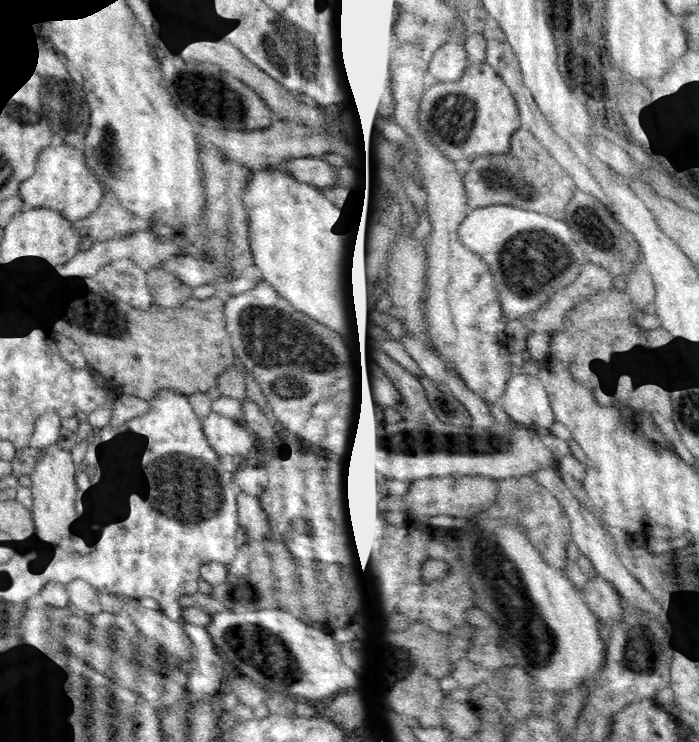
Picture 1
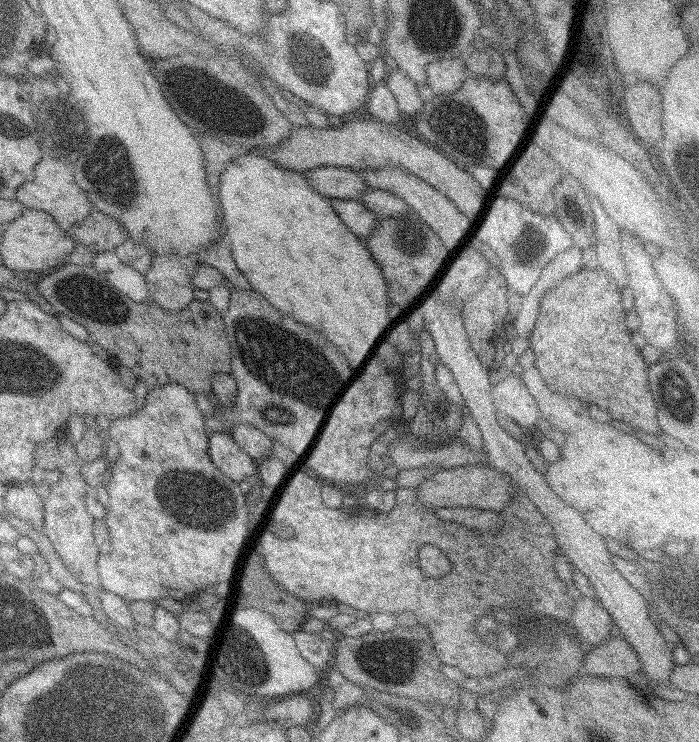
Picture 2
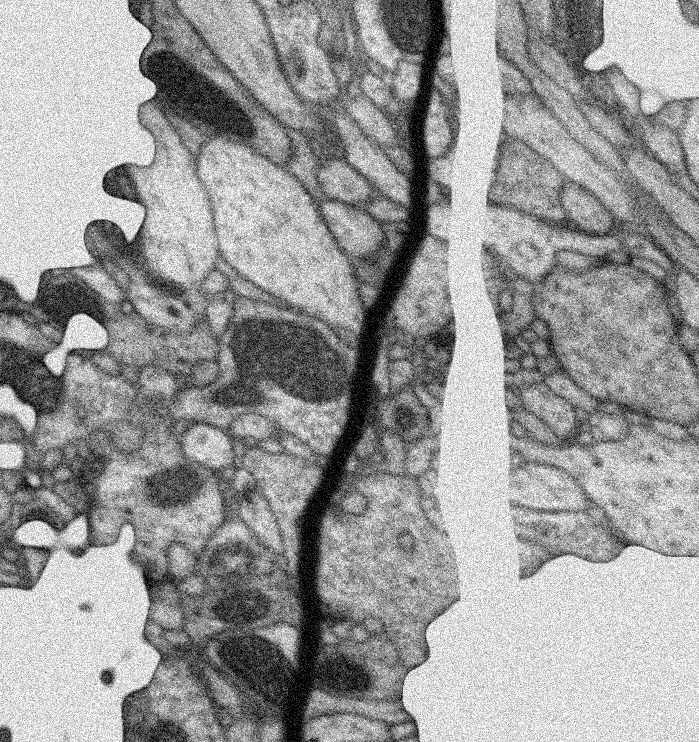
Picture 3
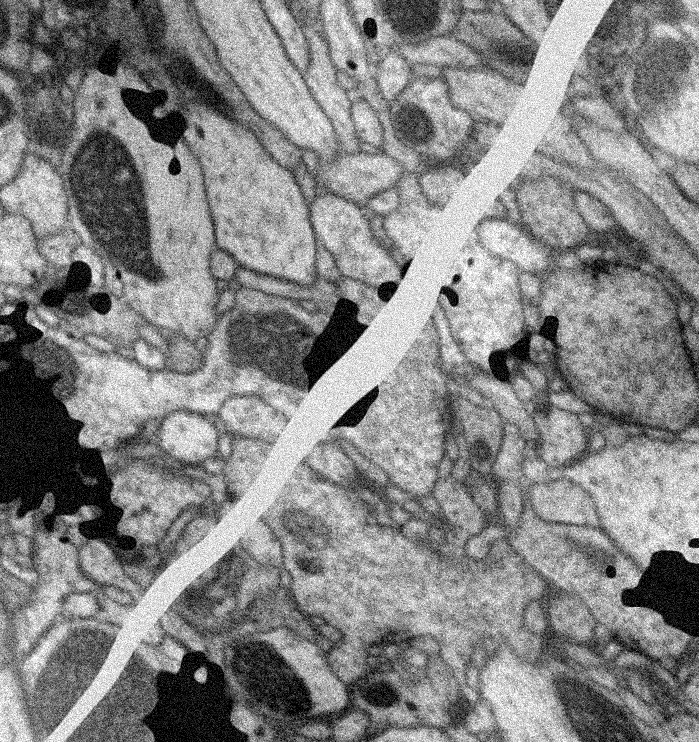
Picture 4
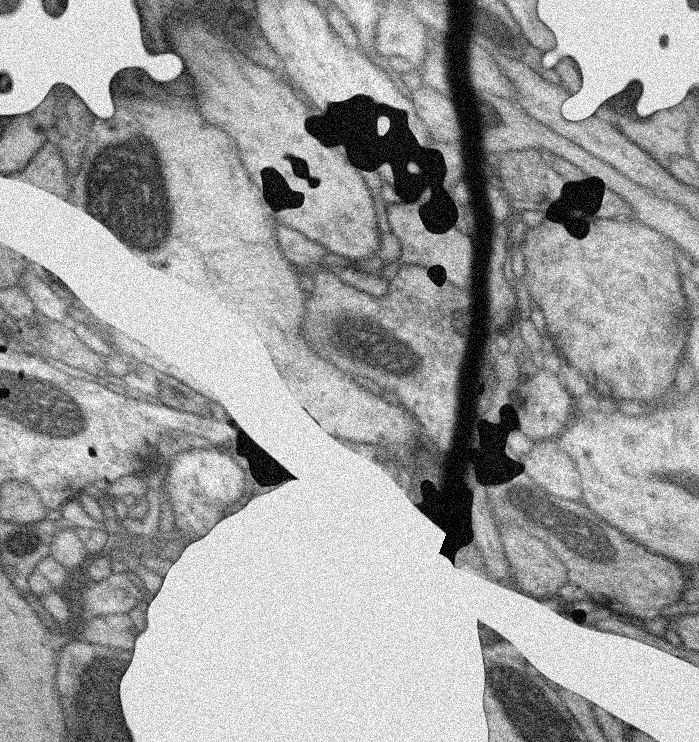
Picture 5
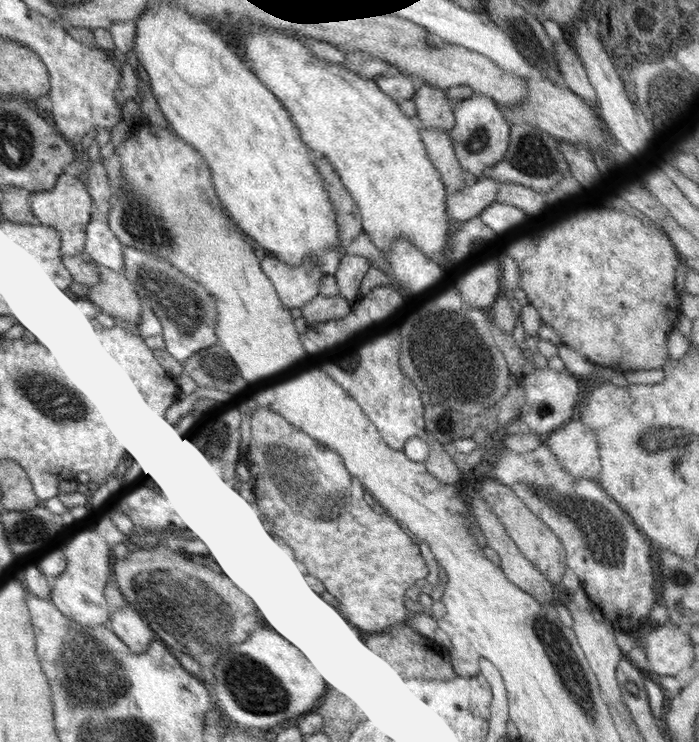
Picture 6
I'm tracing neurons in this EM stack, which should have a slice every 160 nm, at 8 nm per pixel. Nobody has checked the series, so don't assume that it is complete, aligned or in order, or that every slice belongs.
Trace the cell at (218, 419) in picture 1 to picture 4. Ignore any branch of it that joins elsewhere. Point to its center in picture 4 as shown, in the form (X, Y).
(190, 439)

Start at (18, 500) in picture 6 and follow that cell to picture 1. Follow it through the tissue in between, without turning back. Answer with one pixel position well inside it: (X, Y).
(10, 516)

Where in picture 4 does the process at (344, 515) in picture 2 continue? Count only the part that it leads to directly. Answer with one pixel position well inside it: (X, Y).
(378, 589)

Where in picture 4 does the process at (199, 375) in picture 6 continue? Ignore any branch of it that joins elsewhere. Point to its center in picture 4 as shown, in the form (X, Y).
(183, 357)

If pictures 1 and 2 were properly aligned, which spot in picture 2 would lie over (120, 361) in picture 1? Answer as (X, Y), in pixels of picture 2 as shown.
(129, 357)

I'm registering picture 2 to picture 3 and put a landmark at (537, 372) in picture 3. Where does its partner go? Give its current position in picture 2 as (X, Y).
(510, 373)

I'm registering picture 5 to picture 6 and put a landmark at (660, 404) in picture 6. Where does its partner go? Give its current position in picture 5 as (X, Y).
(650, 436)

